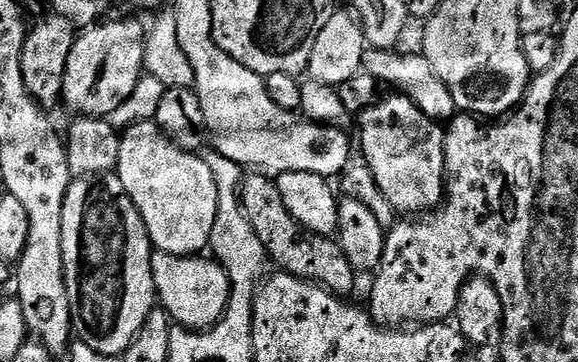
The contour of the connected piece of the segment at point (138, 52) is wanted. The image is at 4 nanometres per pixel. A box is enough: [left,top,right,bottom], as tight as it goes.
[63,21,145,118]

